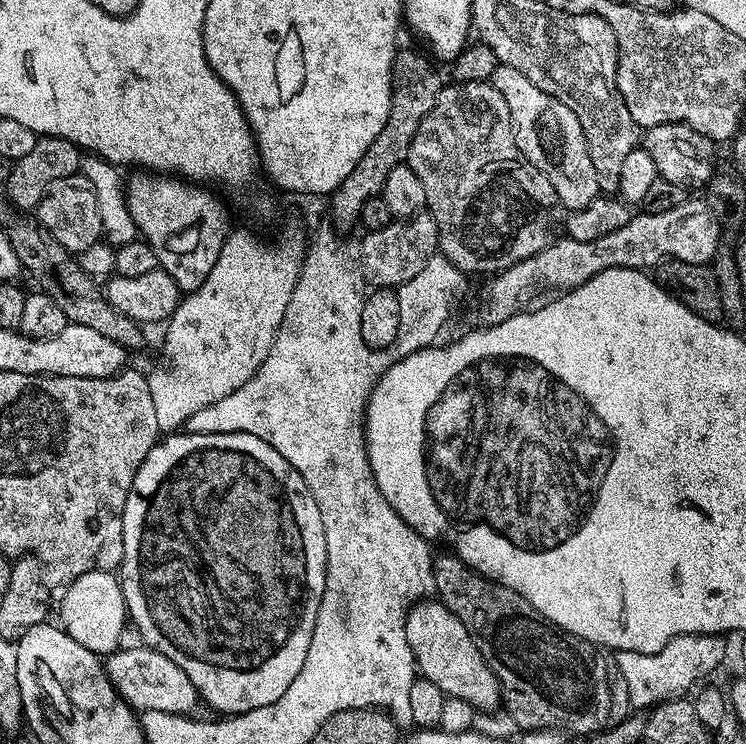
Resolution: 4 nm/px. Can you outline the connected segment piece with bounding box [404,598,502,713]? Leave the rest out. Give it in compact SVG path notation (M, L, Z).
M428 598L423 602L416 602L407 609L404 617L404 637L408 643L408 651L416 660L416 667L423 679L437 684L438 690L444 693L445 697L453 696L469 703L472 708L488 712L492 707L499 705L502 700L502 689L495 674L488 668L488 663L480 656L480 651L472 645L472 639L468 637L466 626L448 607L441 604L439 599Z

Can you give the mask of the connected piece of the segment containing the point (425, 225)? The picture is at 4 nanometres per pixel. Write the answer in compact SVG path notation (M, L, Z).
M417 214L399 222L387 224L369 233L367 242L361 244L359 269L363 279L369 280L376 288L397 289L409 282L410 278L422 270L430 257L438 252L441 225L430 214Z

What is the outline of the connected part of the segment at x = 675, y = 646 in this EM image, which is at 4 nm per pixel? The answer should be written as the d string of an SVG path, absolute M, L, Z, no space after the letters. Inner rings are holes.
M675 636L666 646L654 654L638 654L637 651L618 651L613 653L612 662L619 677L627 686L629 703L633 707L648 708L666 699L683 697L692 684L710 673L718 664L714 653L704 652L703 637ZM624 658L624 662L622 662ZM630 658L630 662L626 662Z

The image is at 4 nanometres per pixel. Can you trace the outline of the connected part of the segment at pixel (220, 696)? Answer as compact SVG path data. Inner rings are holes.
M177 430L165 435L163 439L152 447L150 454L146 454L142 466L138 466L132 489L126 498L126 506L124 507L124 560L120 563L118 569L118 579L120 587L124 589L124 607L128 609L131 623L136 623L136 628L140 631L141 638L144 639L141 641L147 647L154 649L155 652L161 652L166 658L170 658L170 662L174 662L174 666L178 666L182 670L182 674L186 674L186 678L190 678L190 682L194 682L197 697L203 703L205 700L208 704L216 704L220 714L239 714L254 710L258 706L270 706L274 702L278 702L278 698L282 698L282 694L286 694L286 686L290 686L290 682L294 682L294 678L298 678L298 670L302 670L302 666L306 662L306 650L310 650L310 642L316 625L316 615L320 609L320 602L326 593L326 577L328 575L328 555L326 554L326 538L324 537L324 527L322 526L322 514L314 502L312 492L308 489L308 484L303 481L298 470L292 468L290 462L286 458L282 458L282 454L260 438L235 430L229 430L229 432L188 431Z

